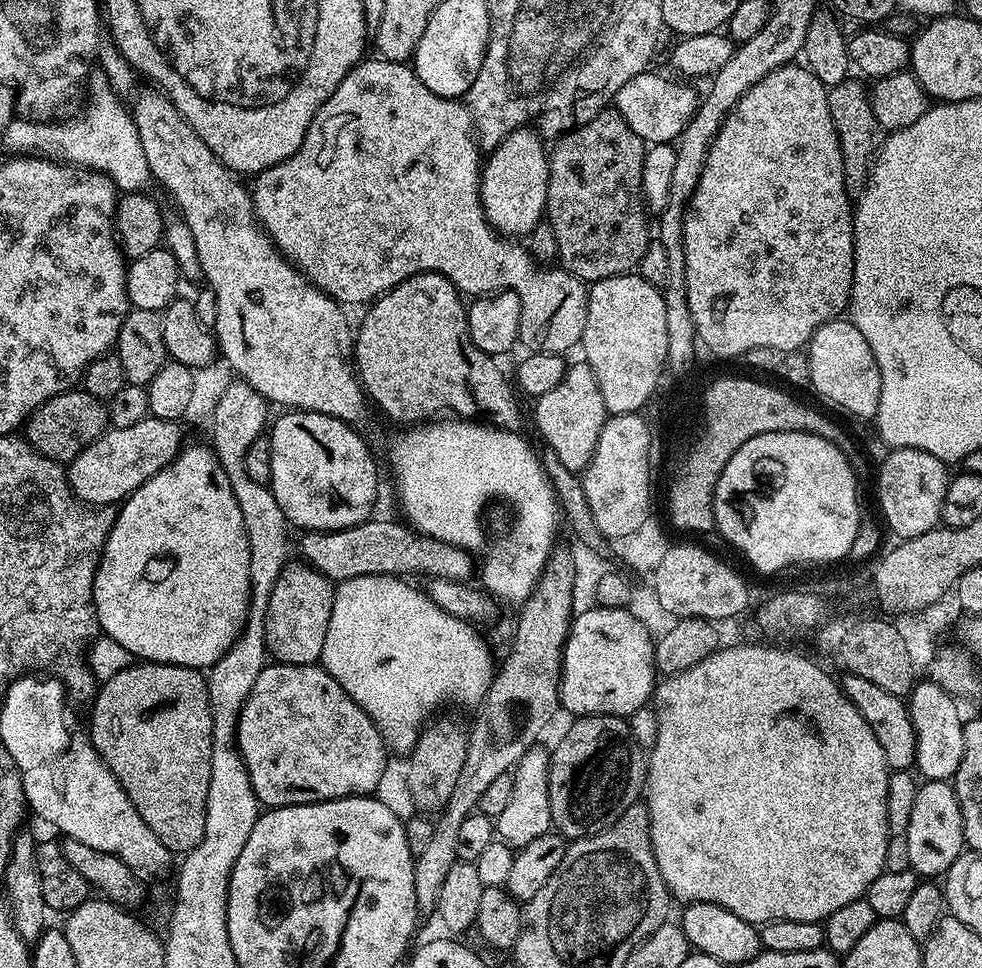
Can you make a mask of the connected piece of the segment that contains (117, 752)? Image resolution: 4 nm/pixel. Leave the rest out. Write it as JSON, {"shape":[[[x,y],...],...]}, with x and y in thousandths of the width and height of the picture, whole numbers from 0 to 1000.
{"shape":[[[134,684],[130,689],[121,692],[120,696],[105,704],[101,708],[100,714],[93,724],[94,730],[94,752],[92,751],[92,763],[96,772],[102,777],[102,781],[112,791],[112,795],[124,808],[124,814],[136,829],[136,837],[145,841],[145,849],[161,862],[171,879],[176,882],[186,882],[202,874],[206,870],[206,864],[210,856],[210,829],[214,813],[215,798],[215,731],[211,719],[212,705],[209,695],[202,690],[190,690],[180,686],[152,686],[150,684]]]}

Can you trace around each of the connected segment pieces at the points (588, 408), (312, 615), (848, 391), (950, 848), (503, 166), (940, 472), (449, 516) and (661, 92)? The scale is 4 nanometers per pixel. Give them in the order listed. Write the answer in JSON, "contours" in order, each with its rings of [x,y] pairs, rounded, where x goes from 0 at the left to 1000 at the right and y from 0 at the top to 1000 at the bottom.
{"contours":[[[[598,374],[590,375],[579,375],[574,381],[572,395],[568,395],[564,403],[545,410],[544,413],[546,442],[554,454],[553,458],[568,469],[568,474],[574,481],[588,490],[594,489],[603,476],[603,470],[609,461],[609,448],[613,448],[613,440],[621,429],[615,418],[609,390],[605,390],[605,382]]],[[[309,581],[290,583],[279,610],[275,610],[275,626],[271,626],[271,667],[274,679],[286,686],[320,686],[328,676],[328,663],[332,663],[332,647],[336,647],[336,630],[340,626],[342,608],[322,587]]],[[[852,329],[838,335],[823,352],[821,367],[825,401],[837,412],[852,417],[868,430],[891,431],[896,418],[898,390],[894,374],[890,374],[890,362],[886,362],[882,349],[878,349],[867,330]]],[[[941,806],[934,813],[931,837],[927,837],[927,857],[923,857],[923,879],[927,881],[926,898],[937,907],[957,907],[983,879],[980,837],[974,815],[963,806]]],[[[542,130],[525,132],[508,151],[496,158],[489,180],[489,208],[498,231],[509,243],[538,246],[555,226],[559,160],[554,142]]],[[[914,463],[903,469],[892,496],[896,529],[912,556],[929,558],[958,540],[959,519],[963,514],[967,488],[958,475],[951,473],[951,469],[943,469],[934,463]]],[[[448,432],[443,436],[429,436],[408,446],[411,447],[399,459],[399,483],[403,487],[403,508],[407,511],[407,525],[411,528],[412,533],[410,533],[410,536],[414,538],[421,546],[438,554],[473,552],[477,549],[484,548],[486,544],[487,531],[490,530],[493,521],[497,521],[501,519],[503,514],[507,514],[507,517],[519,517],[525,520],[532,531],[532,539],[538,541],[542,550],[544,548],[552,548],[555,555],[565,555],[566,532],[568,535],[572,529],[570,522],[567,520],[567,510],[562,504],[562,499],[558,495],[557,489],[554,488],[554,483],[550,479],[547,464],[542,464],[541,461],[533,455],[533,449],[519,448],[512,440],[498,440],[496,437],[486,436],[481,432]]],[[[661,72],[643,79],[627,95],[626,115],[631,116],[633,122],[637,122],[637,130],[642,130],[642,134],[646,134],[646,138],[650,138],[650,143],[654,143],[657,150],[684,149],[691,146],[695,134],[699,134],[703,122],[707,122],[714,100],[711,95],[709,99],[708,93],[701,88],[704,86],[688,83],[679,83],[667,72]]]]}

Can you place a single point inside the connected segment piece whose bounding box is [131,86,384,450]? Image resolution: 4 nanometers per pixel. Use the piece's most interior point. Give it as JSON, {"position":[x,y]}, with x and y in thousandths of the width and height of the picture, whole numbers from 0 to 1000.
{"position":[295,353]}

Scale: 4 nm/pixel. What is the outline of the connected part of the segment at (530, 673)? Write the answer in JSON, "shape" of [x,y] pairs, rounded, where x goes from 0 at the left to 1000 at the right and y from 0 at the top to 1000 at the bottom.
{"shape":[[[565,569],[555,583],[540,618],[529,629],[517,678],[502,699],[489,741],[479,748],[475,787],[466,800],[466,808],[458,819],[458,829],[443,848],[439,871],[429,884],[423,885],[422,921],[429,943],[444,942],[450,924],[450,911],[458,903],[458,895],[466,890],[466,857],[470,849],[489,834],[491,819],[511,800],[521,798],[538,773],[554,756],[562,739],[570,731],[570,696],[573,669],[585,635],[585,583],[579,569]]]}

